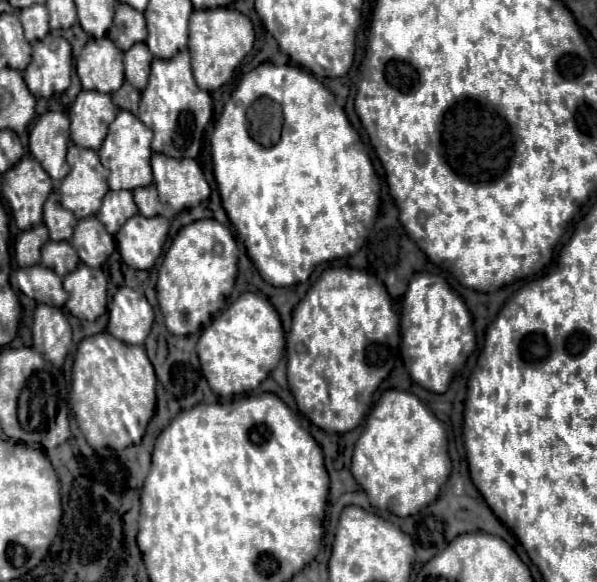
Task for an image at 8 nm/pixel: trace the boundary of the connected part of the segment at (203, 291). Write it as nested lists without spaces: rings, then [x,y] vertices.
[[[197,220],[189,226],[183,226],[177,234],[177,238],[173,240],[171,248],[167,250],[163,264],[159,268],[159,278],[157,278],[157,302],[161,308],[161,314],[165,318],[165,326],[171,334],[175,336],[189,336],[195,334],[197,330],[201,330],[205,326],[205,322],[209,320],[211,314],[211,298],[209,294],[215,292],[215,312],[221,310],[221,306],[225,304],[227,296],[233,290],[235,284],[235,274],[237,274],[237,244],[233,234],[229,232],[229,228],[225,228],[223,224],[219,224],[217,220]]]

